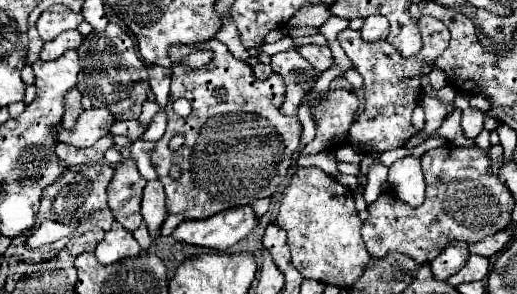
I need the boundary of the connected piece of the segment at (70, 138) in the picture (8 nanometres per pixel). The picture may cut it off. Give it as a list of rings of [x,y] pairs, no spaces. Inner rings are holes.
[[[88,109],[84,111],[74,129],[72,131],[58,131],[58,141],[62,137],[64,143],[70,143],[74,147],[90,147],[94,145],[100,137],[110,133],[110,127],[114,125],[112,121],[112,113],[108,113],[108,109]]]

